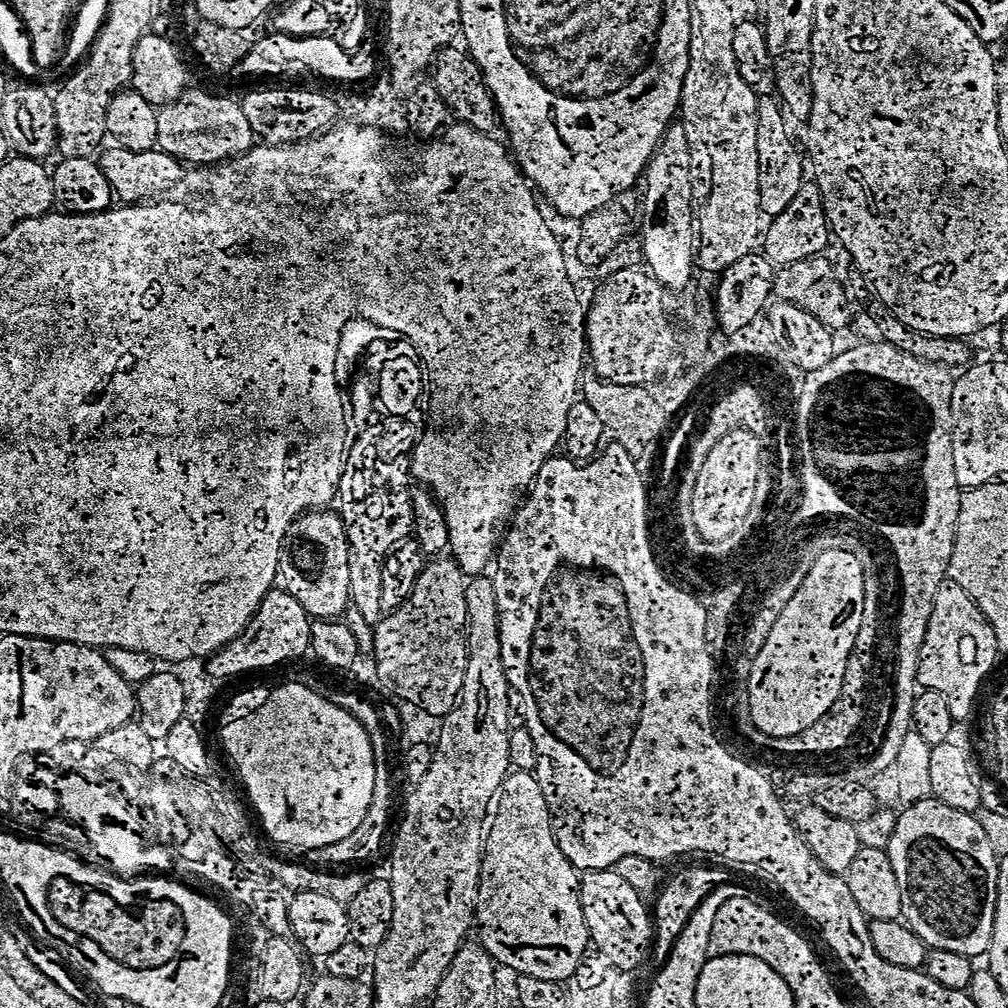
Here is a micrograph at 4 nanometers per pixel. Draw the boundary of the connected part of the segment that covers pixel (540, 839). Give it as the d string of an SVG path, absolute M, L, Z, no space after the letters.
M516 770L504 780L494 819L486 832L475 923L478 932L480 928L479 943L497 965L513 967L521 976L567 982L582 967L588 948L590 950L590 937L580 901L582 876L562 844L556 841L545 785L539 780L540 785L536 778L533 773Z

